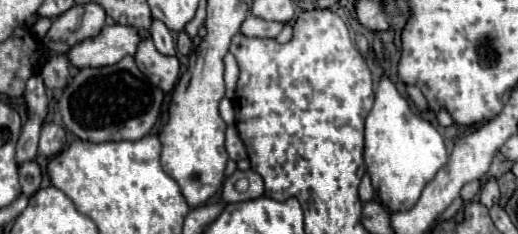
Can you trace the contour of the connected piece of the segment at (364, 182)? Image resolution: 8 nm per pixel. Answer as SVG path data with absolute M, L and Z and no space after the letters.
M365 173L365 177L361 179L361 185L359 185L359 197L361 197L361 201L363 201L363 203L373 201L373 197L375 197L375 189L373 189L371 179L369 179L369 175L367 175L367 173Z

